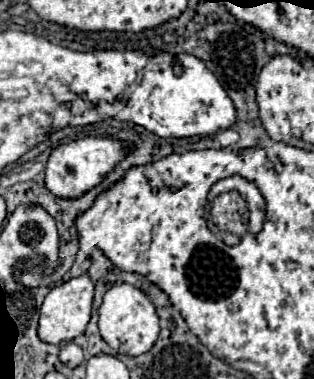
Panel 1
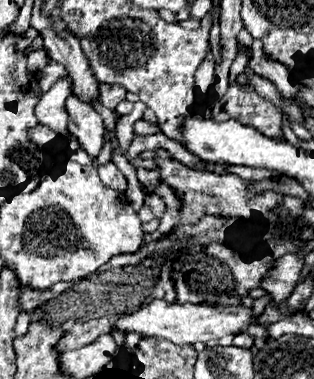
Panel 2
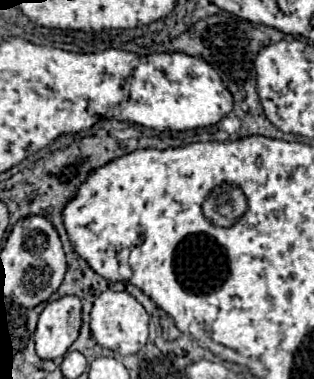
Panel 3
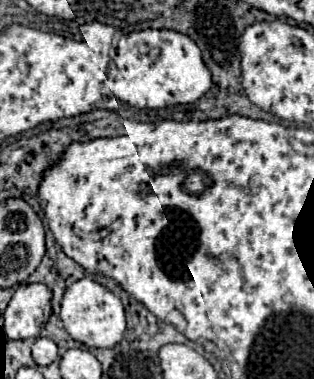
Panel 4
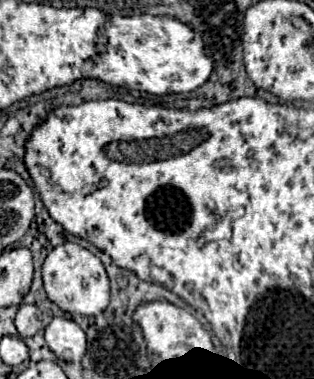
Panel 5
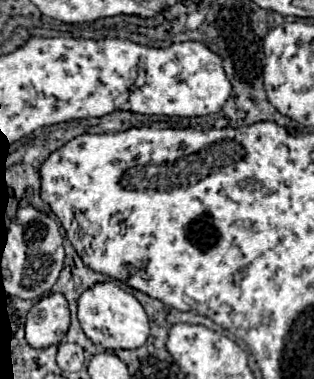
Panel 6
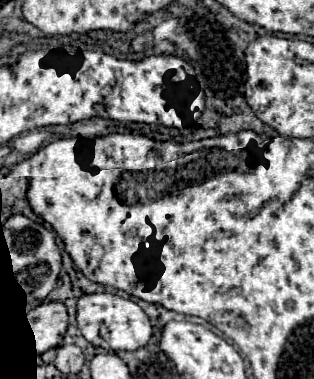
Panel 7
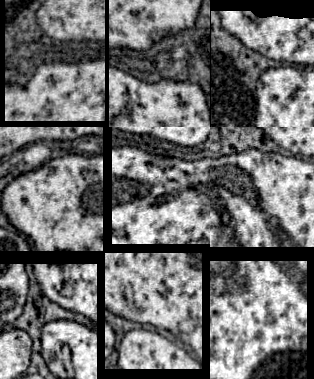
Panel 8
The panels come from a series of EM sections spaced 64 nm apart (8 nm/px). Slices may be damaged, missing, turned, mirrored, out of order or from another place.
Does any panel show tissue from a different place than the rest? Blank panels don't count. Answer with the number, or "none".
2

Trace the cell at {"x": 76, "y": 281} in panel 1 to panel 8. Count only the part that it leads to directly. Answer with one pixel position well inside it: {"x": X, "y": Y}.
{"x": 8, "y": 358}

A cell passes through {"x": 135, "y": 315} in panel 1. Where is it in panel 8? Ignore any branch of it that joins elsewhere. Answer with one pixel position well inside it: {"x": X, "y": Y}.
{"x": 73, "y": 352}

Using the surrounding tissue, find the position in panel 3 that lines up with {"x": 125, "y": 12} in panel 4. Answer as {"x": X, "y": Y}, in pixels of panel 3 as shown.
{"x": 139, "y": 41}

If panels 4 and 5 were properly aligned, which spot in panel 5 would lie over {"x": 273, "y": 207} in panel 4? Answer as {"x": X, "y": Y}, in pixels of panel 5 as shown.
{"x": 265, "y": 187}

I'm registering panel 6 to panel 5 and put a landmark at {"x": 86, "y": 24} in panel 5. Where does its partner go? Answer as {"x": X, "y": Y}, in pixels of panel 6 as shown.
{"x": 121, "y": 53}

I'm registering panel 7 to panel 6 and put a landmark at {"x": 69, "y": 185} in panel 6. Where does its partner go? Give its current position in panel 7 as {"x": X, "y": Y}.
{"x": 71, "y": 192}

